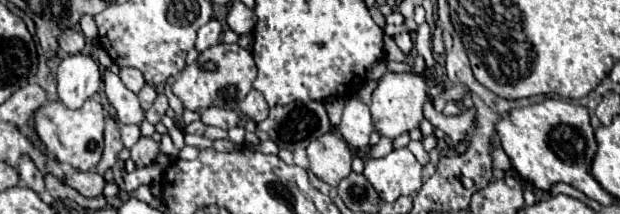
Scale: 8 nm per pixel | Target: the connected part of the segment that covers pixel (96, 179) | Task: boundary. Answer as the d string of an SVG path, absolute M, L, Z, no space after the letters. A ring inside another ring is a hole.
M92 169L92 171L86 171L86 173L66 177L66 185L74 187L78 193L82 193L86 197L96 197L96 195L102 193L106 181L96 169Z

